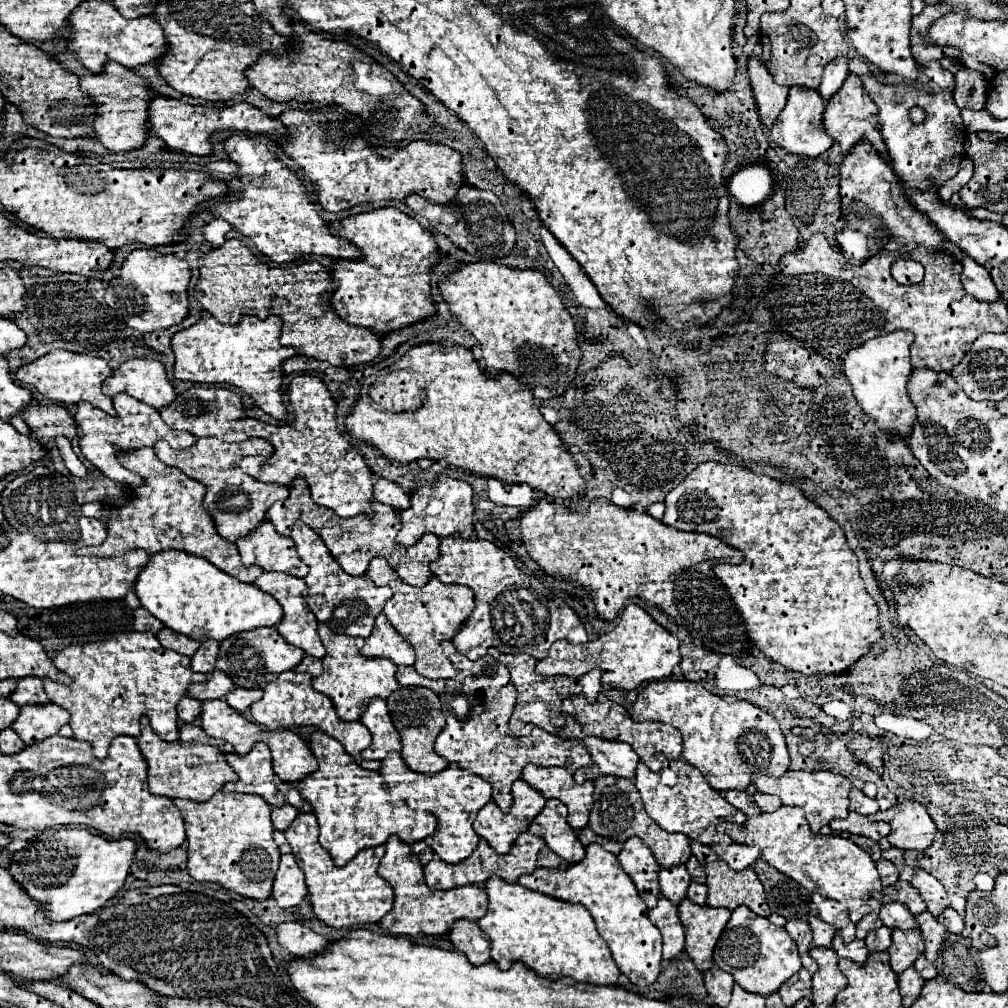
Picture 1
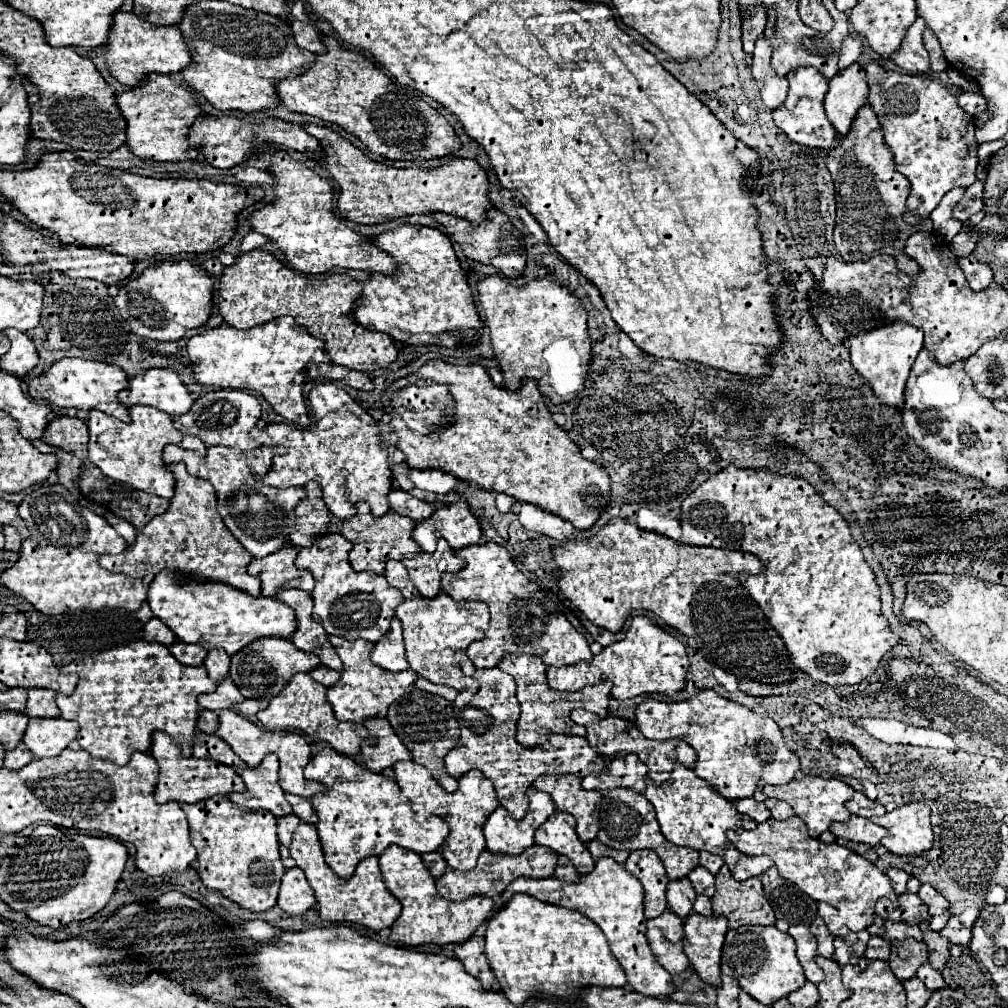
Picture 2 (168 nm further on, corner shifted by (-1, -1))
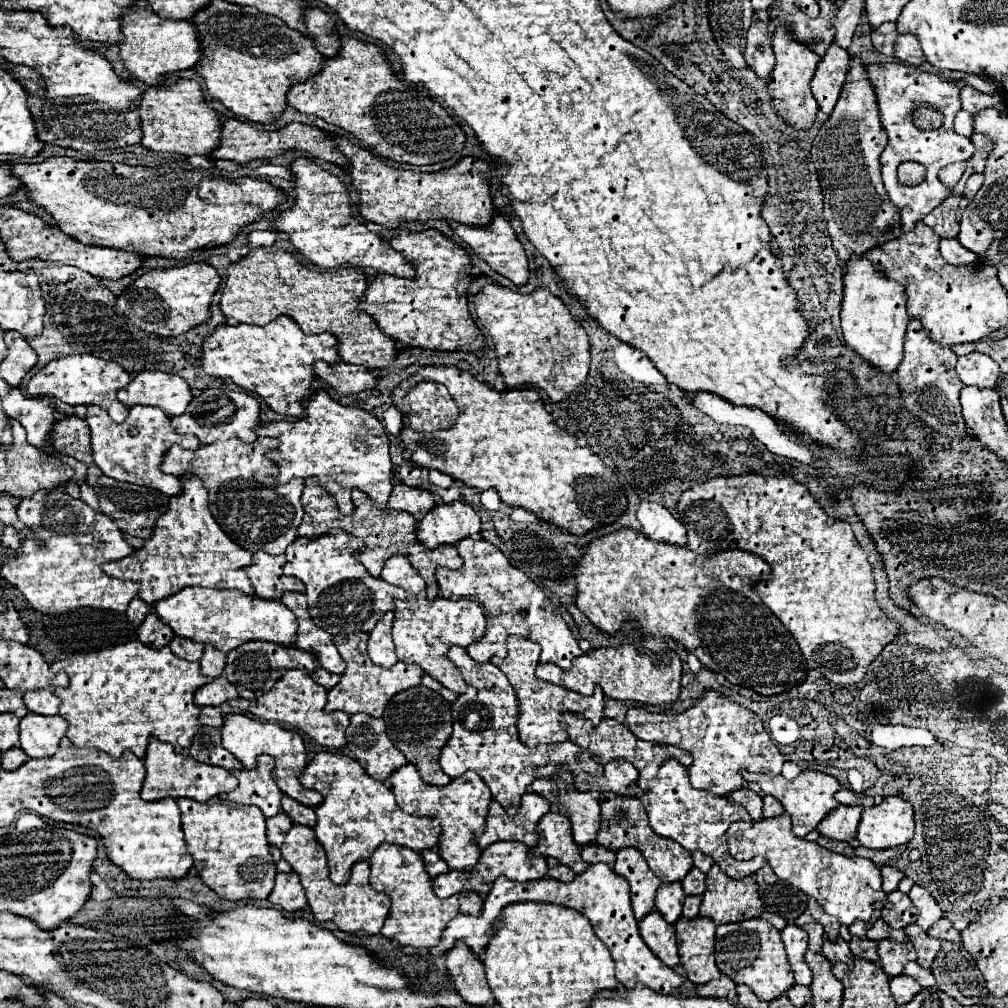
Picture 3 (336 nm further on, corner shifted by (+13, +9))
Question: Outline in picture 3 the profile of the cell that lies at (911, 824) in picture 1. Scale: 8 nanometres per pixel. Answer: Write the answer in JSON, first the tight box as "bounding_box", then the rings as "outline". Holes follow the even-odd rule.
{"bounding_box":[856,797,914,849],"outline":[[[886,797],[880,805],[864,809],[856,839],[868,849],[890,849],[914,837],[912,805],[900,797]]]}

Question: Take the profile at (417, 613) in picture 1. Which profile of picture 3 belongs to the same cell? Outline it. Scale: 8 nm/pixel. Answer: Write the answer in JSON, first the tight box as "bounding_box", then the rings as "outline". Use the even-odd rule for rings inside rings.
{"bounding_box":[394,597,486,695],"outline":[[[438,597],[434,601],[428,599],[406,599],[406,601],[396,601],[396,611],[394,611],[394,645],[398,659],[404,663],[416,663],[420,665],[432,679],[440,681],[446,689],[462,695],[468,693],[470,687],[462,679],[462,673],[458,667],[448,659],[448,649],[452,645],[468,647],[474,641],[480,641],[486,635],[486,615],[484,609],[470,599],[460,599],[460,601],[450,601],[444,597]]]}

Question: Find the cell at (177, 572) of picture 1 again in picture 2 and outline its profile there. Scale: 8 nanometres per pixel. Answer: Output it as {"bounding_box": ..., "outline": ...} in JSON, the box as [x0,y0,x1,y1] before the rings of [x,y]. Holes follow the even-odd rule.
{"bounding_box":[148,573,296,655],"outline":[[[158,573],[148,587],[148,605],[162,623],[166,623],[176,639],[184,643],[204,645],[206,649],[220,647],[234,655],[258,637],[286,637],[296,629],[296,617],[288,605],[274,597],[252,597],[240,589],[232,589],[220,581],[188,581],[176,573]]]}

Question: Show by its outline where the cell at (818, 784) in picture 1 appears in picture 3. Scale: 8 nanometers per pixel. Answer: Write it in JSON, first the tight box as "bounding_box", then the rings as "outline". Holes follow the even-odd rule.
{"bounding_box":[746,771,842,837],"outline":[[[802,771],[792,781],[784,779],[782,775],[770,777],[770,775],[762,775],[762,773],[746,773],[746,781],[756,781],[764,793],[776,797],[782,803],[786,813],[792,817],[792,833],[796,837],[806,837],[810,831],[814,831],[818,827],[818,823],[830,811],[834,811],[838,807],[834,793],[842,789],[842,785],[832,775],[826,775],[826,773],[820,773],[820,771]]]}

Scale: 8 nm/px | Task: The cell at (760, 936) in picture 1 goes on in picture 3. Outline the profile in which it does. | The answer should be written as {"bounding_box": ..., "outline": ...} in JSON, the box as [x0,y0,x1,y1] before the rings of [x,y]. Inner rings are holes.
{"bounding_box":[716,917,794,1001],"outline":[[[760,917],[716,927],[716,965],[734,983],[748,985],[764,1001],[784,995],[794,985],[780,931]]]}

